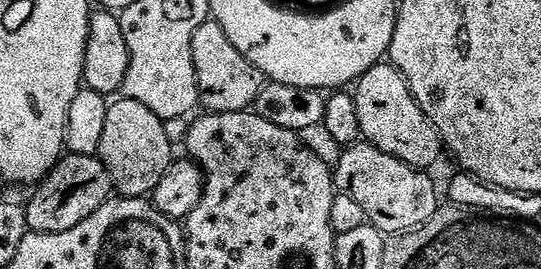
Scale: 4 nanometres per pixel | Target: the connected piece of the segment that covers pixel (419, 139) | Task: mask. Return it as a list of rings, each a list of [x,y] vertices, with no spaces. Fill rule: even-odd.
[[[392,64],[372,66],[362,78],[355,83],[355,108],[359,112],[361,137],[375,148],[403,160],[403,164],[414,166],[417,170],[428,171],[443,154],[441,134],[431,124],[431,120],[419,108],[407,80]]]

